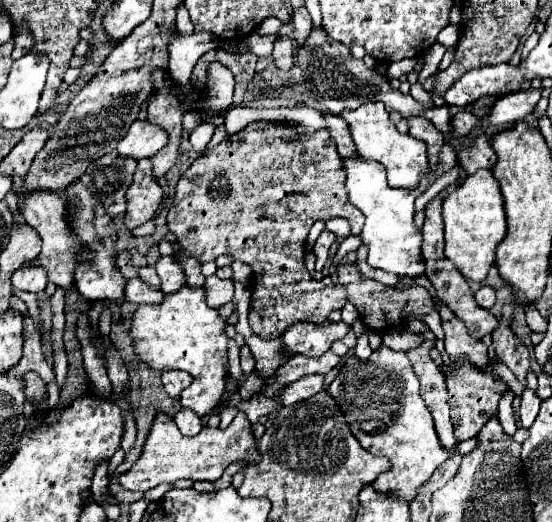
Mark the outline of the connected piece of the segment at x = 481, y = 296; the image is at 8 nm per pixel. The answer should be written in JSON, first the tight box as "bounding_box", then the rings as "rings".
{"bounding_box":[475,287,495,309],"rings":[[[481,287],[481,289],[475,293],[475,301],[479,303],[479,307],[491,309],[491,307],[495,305],[495,289],[491,289],[491,287]]]}

